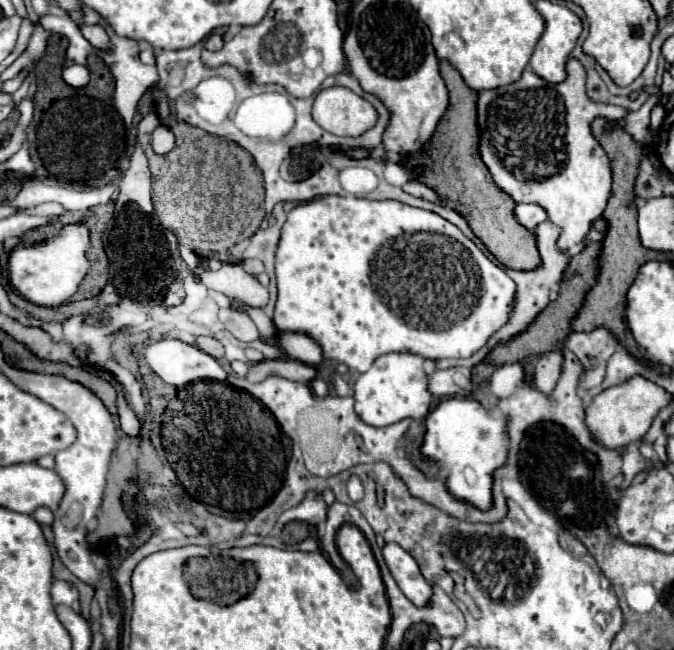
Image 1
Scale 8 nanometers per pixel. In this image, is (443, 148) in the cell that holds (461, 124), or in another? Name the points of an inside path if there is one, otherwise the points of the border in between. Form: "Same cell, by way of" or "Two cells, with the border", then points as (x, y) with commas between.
Same cell, by way of (451, 135)

